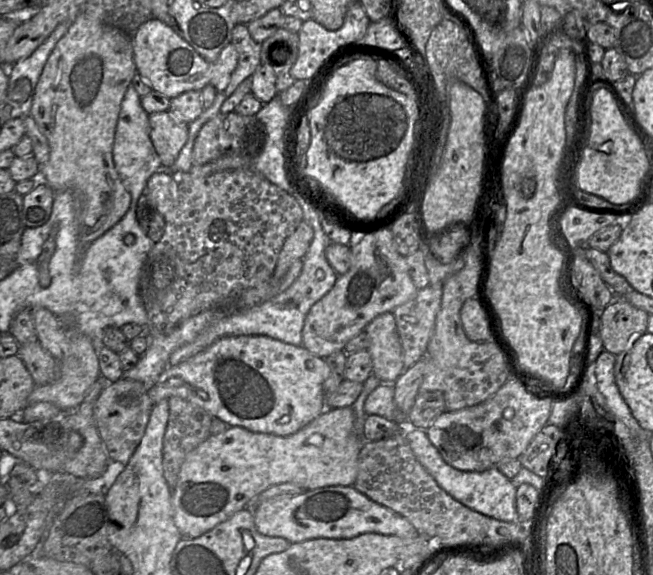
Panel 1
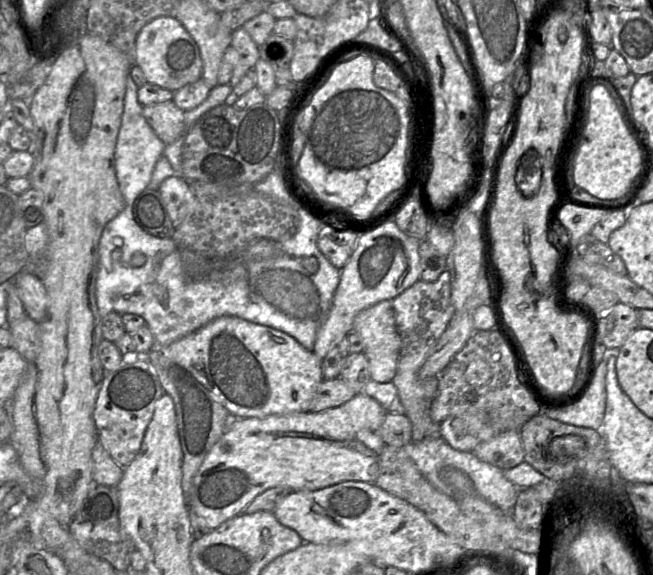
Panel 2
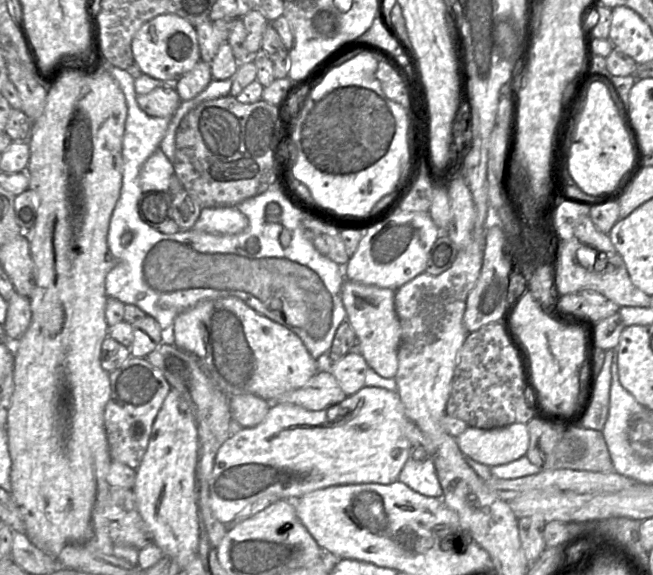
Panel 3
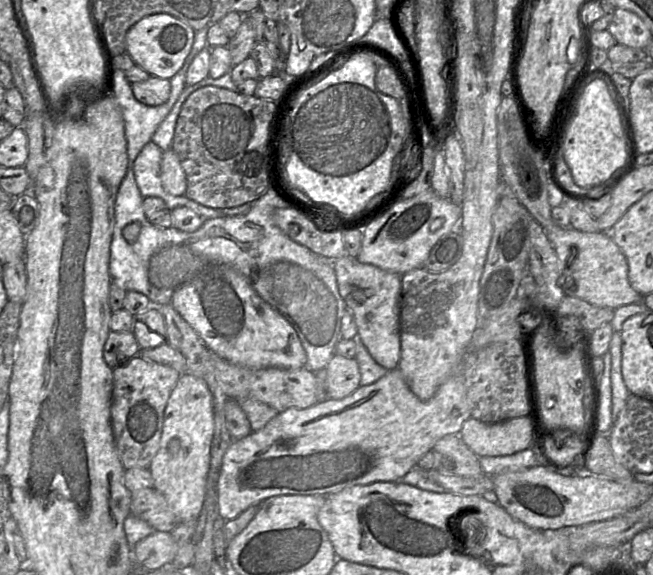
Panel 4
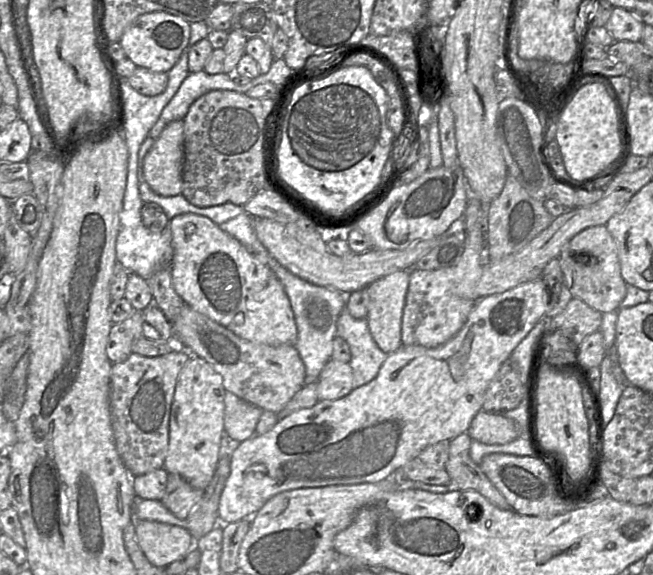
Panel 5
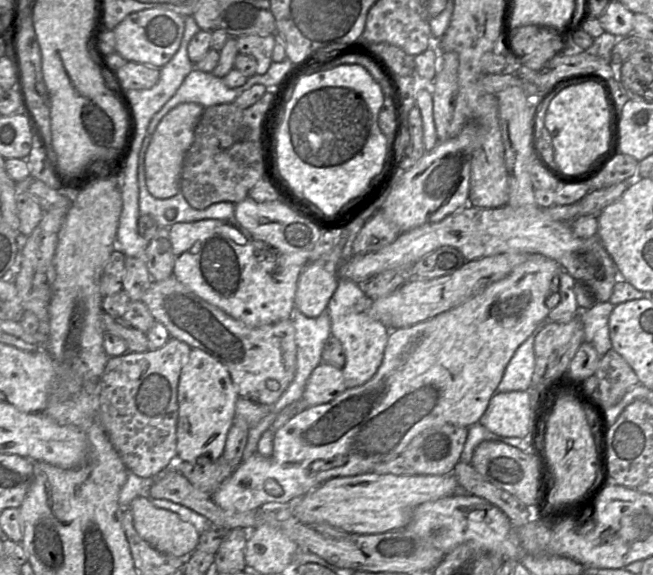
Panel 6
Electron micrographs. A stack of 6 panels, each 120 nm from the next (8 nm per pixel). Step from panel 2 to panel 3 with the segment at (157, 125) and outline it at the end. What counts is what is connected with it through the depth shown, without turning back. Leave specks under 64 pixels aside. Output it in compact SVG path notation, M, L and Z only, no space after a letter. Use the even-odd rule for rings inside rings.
M173 85L155 88L148 94L136 94L136 100L148 116L159 118L172 117L182 101Z

